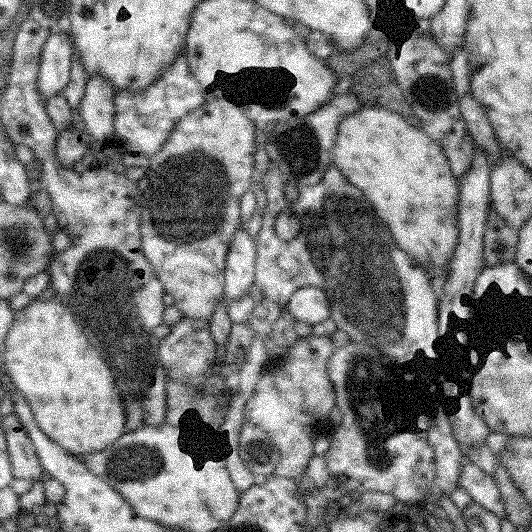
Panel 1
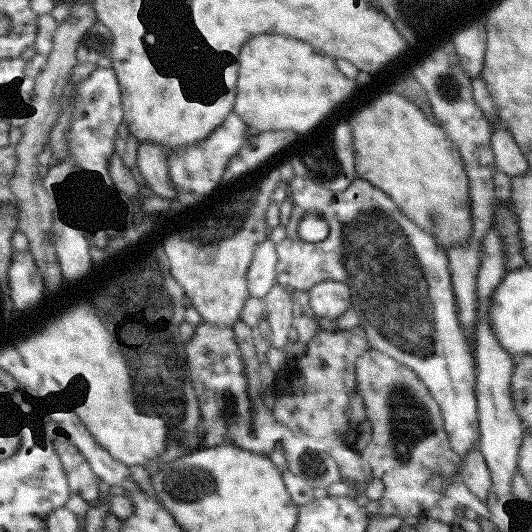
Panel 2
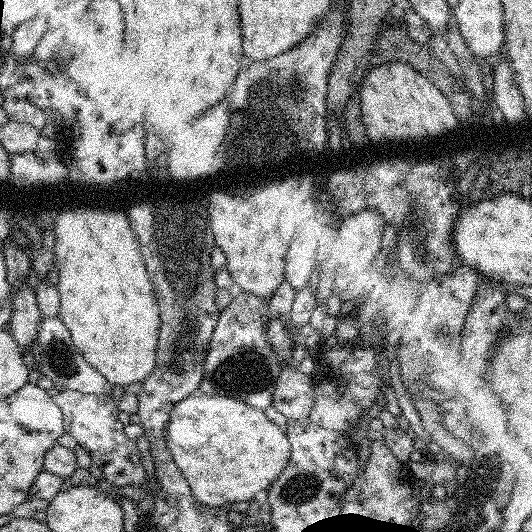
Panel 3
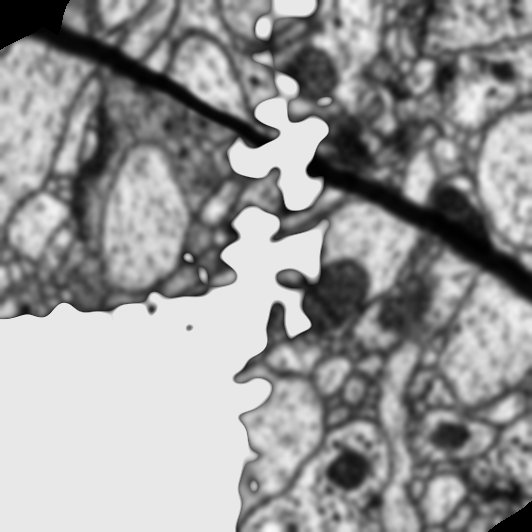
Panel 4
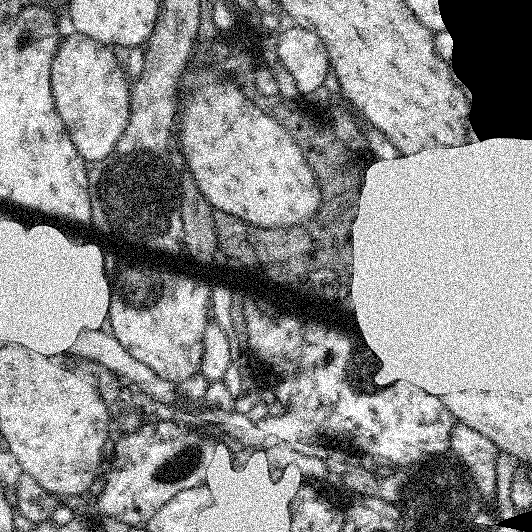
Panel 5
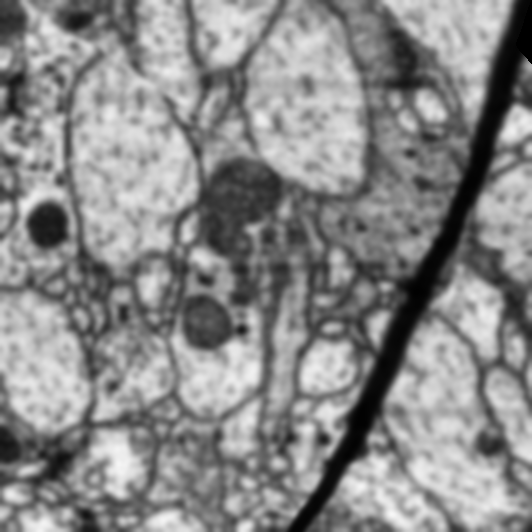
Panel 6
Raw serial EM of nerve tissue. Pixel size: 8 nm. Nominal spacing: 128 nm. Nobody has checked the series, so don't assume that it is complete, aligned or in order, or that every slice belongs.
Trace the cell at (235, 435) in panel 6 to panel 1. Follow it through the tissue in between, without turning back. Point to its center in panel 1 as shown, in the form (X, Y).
(241, 263)

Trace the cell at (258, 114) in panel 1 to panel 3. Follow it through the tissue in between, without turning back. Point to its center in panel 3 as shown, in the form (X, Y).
(282, 1)

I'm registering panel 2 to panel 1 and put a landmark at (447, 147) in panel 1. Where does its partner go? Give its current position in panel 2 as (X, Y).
(467, 142)

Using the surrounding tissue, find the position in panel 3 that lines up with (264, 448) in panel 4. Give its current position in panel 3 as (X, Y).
(160, 66)

